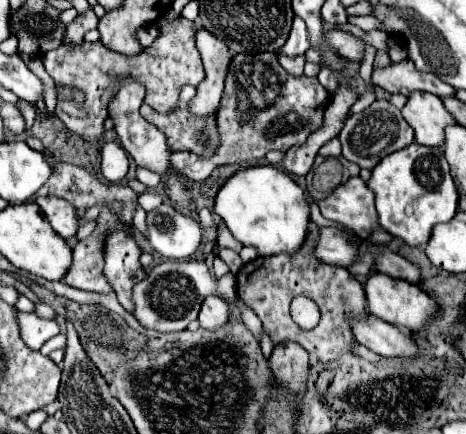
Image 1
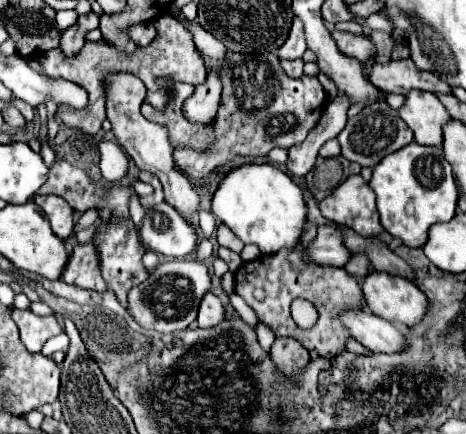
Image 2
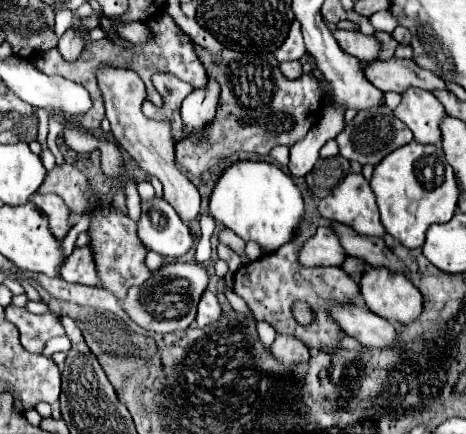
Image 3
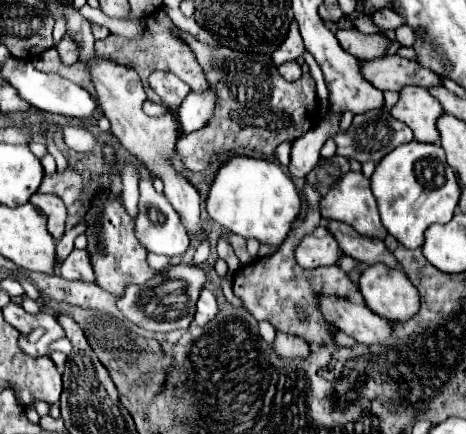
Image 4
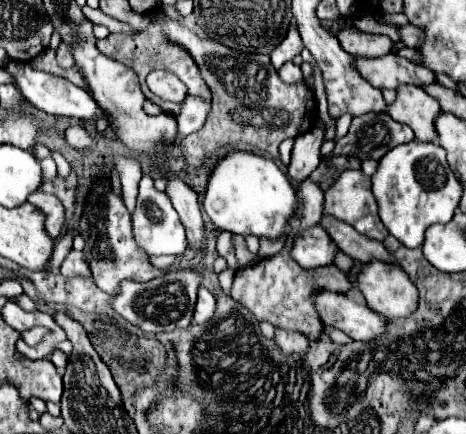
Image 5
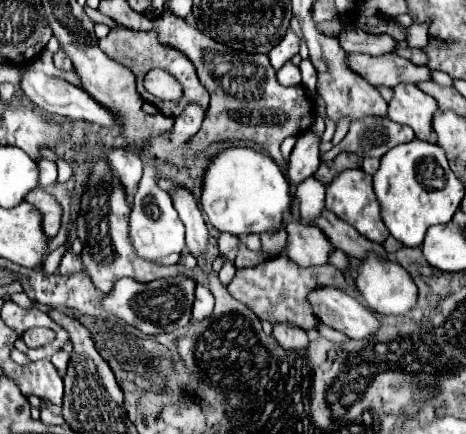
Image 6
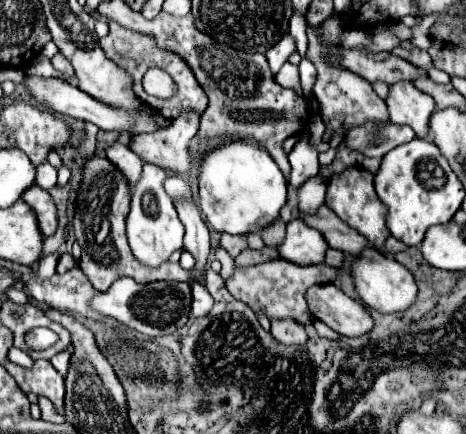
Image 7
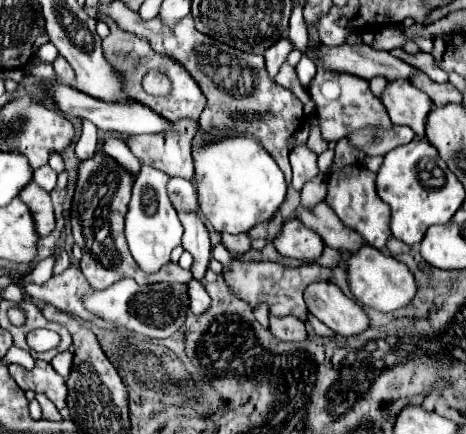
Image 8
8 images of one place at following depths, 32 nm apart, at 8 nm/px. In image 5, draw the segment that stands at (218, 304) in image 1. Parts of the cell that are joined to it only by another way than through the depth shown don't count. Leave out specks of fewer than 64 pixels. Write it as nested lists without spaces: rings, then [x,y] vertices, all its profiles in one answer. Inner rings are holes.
[[[200,286],[198,300],[196,300],[196,308],[194,308],[194,322],[196,322],[196,324],[208,322],[208,320],[214,316],[214,308],[216,308],[214,294],[212,294],[208,288]]]

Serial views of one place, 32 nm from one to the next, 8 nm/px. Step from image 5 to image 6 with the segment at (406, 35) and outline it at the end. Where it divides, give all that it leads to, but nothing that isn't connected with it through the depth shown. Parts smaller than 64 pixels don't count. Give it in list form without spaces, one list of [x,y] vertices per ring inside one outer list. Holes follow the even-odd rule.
[[[426,21],[422,24],[413,24],[407,28],[406,42],[412,48],[423,49],[428,44],[428,28],[430,21]]]

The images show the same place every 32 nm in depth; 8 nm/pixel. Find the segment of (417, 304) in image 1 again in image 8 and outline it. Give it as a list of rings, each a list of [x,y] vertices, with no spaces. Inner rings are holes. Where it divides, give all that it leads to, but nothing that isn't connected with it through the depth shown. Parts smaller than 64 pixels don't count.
[[[362,244],[360,250],[352,252],[346,260],[346,272],[348,272],[348,284],[356,300],[364,306],[370,306],[380,312],[392,312],[406,304],[416,294],[416,284],[412,272],[408,272],[406,264],[400,264],[396,258],[372,248],[370,244]]]

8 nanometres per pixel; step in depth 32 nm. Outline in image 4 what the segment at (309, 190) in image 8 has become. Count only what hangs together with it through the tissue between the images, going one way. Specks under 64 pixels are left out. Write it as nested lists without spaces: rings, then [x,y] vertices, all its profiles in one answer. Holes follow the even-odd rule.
[[[306,182],[302,196],[308,202],[306,218],[300,220],[300,226],[290,232],[288,240],[284,240],[284,244],[280,246],[280,250],[276,254],[260,258],[254,264],[240,268],[238,274],[234,274],[232,290],[234,290],[234,296],[238,296],[242,300],[244,308],[256,320],[268,320],[276,330],[304,336],[308,340],[308,344],[324,344],[324,342],[332,340],[332,336],[328,332],[328,324],[324,322],[324,318],[318,310],[318,296],[334,294],[334,296],[344,298],[352,290],[356,290],[356,286],[346,276],[346,272],[342,272],[338,266],[304,270],[296,264],[296,260],[294,260],[296,244],[302,240],[302,236],[312,232],[312,228],[316,228],[322,220],[322,216],[320,216],[320,200],[322,200],[320,192],[312,184]],[[300,312],[302,312],[302,316],[300,316]]]

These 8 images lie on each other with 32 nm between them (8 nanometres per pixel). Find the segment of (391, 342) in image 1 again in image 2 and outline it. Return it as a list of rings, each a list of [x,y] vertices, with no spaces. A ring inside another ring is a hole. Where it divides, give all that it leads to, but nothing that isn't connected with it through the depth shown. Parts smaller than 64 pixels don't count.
[[[366,308],[344,310],[340,312],[340,320],[344,320],[344,326],[348,326],[350,336],[372,352],[394,354],[406,348],[402,332],[392,322],[374,316]]]

